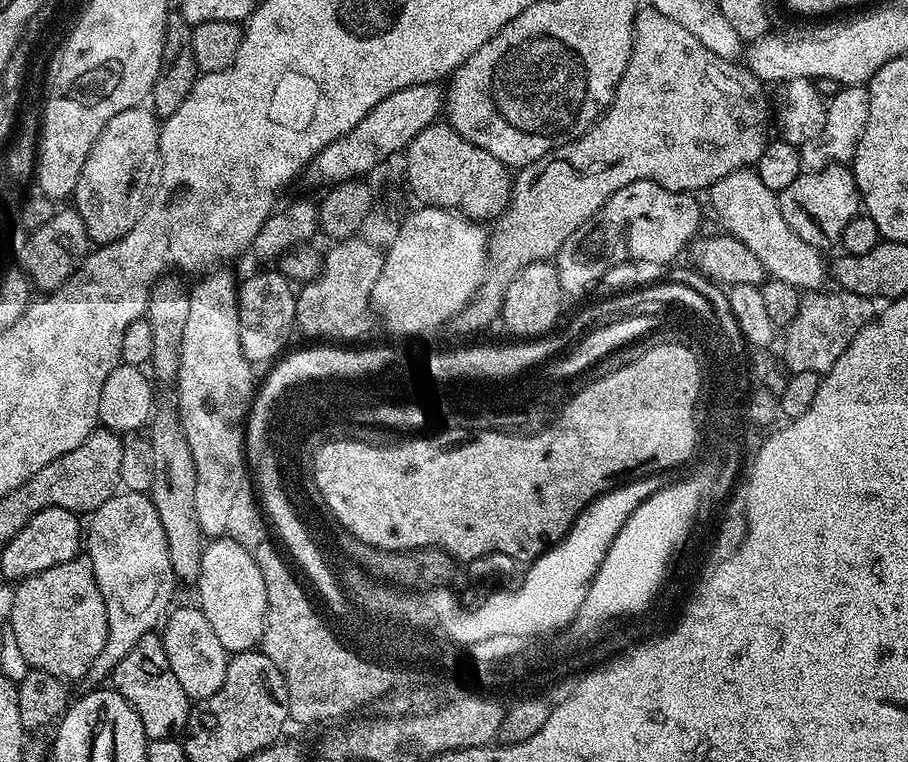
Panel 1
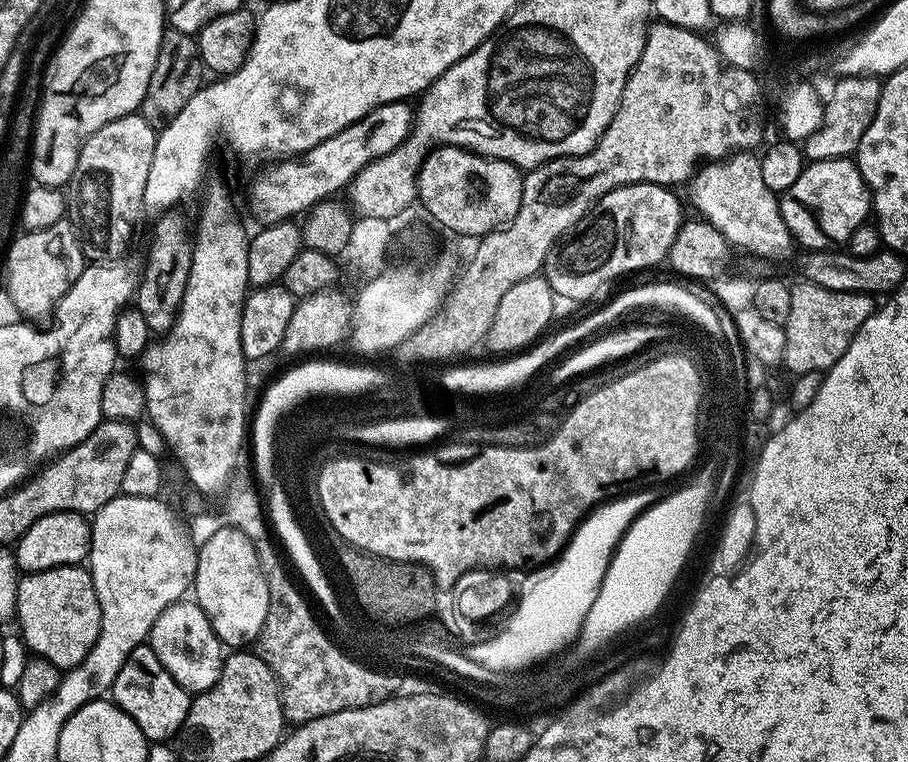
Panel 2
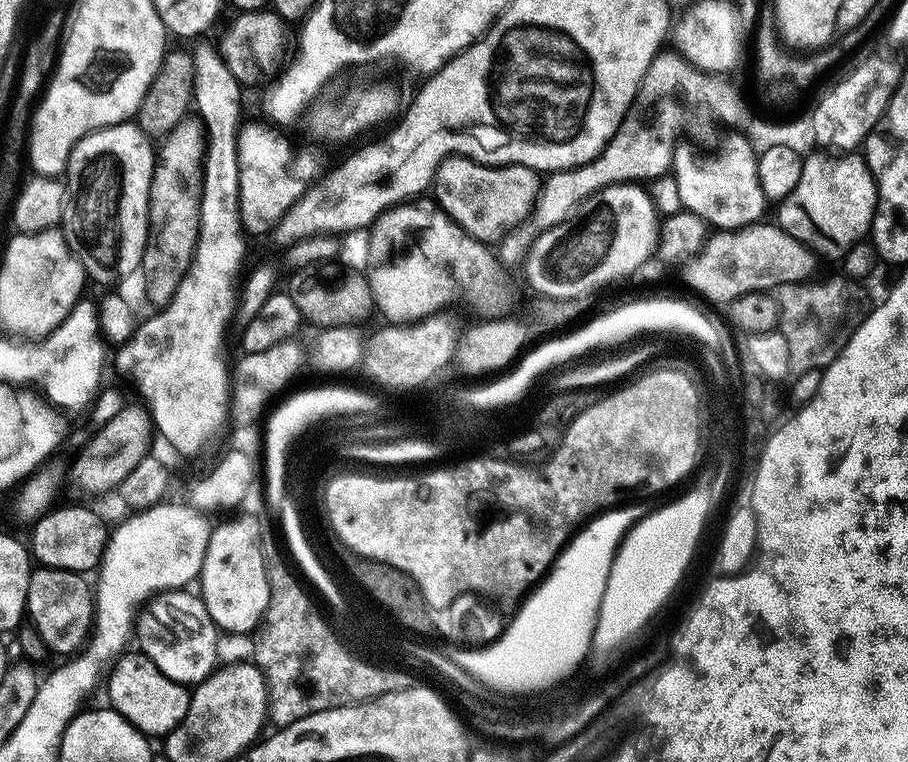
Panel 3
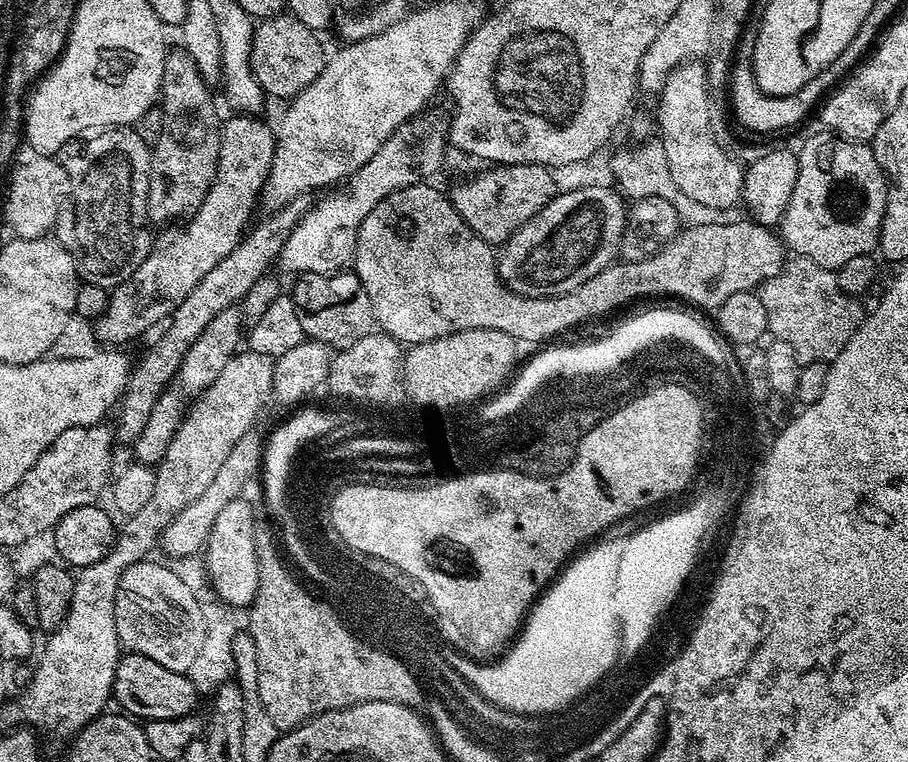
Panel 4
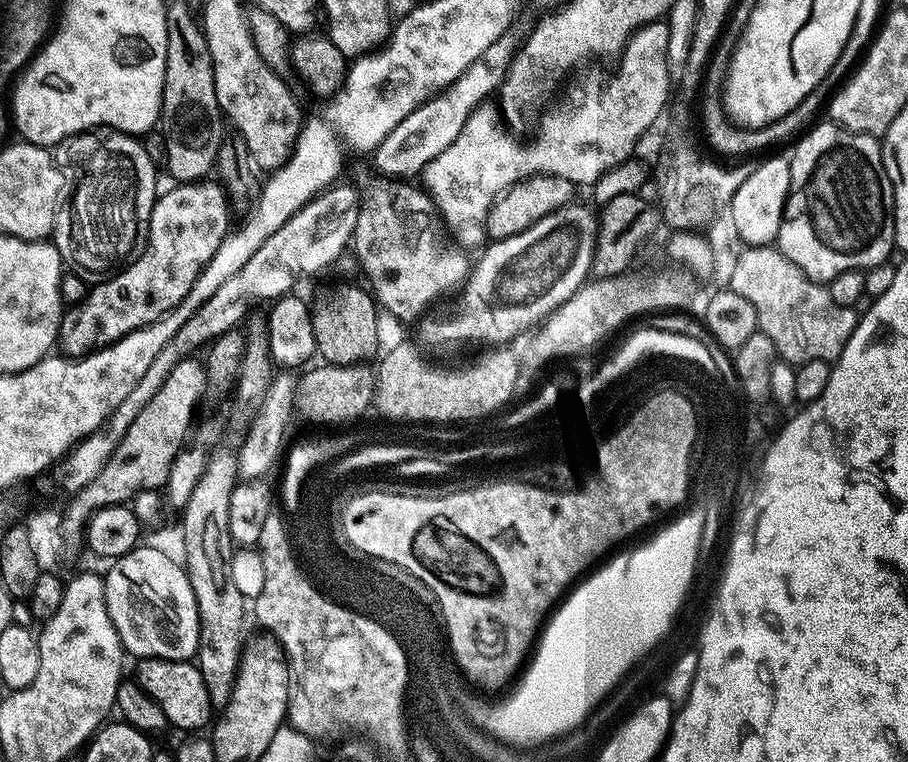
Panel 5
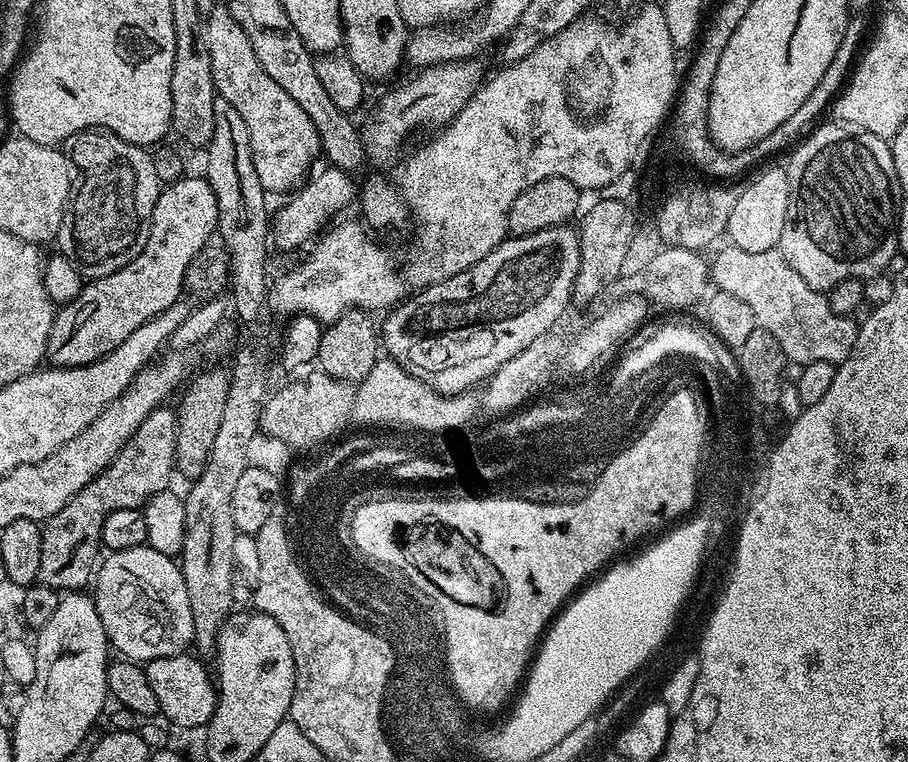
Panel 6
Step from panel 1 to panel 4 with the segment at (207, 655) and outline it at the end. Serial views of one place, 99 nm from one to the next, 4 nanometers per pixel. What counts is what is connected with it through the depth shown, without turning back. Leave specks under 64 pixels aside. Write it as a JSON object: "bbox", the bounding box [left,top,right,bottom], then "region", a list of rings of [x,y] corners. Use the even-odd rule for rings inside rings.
{"bbox":[114,558,207,673],"region":[[[152,558],[139,560],[120,575],[114,606],[118,638],[128,652],[146,654],[146,658],[154,658],[154,662],[166,666],[166,670],[187,673],[188,668],[199,661],[207,636],[204,609],[201,602],[196,601],[191,586],[174,569],[164,564],[155,564],[154,561]]]}

